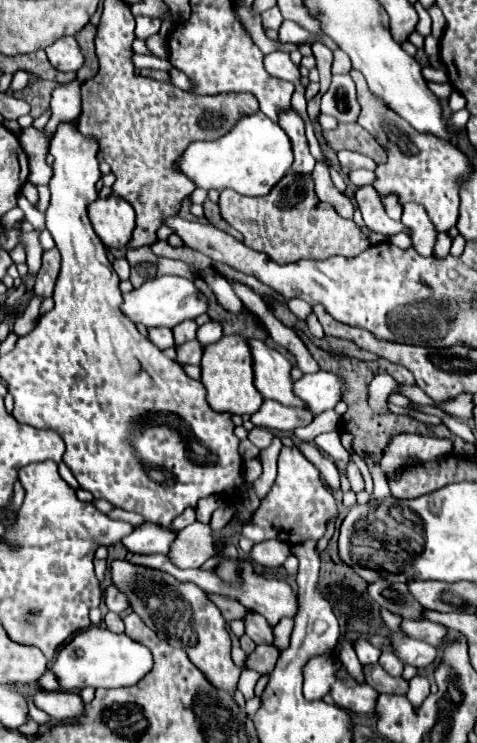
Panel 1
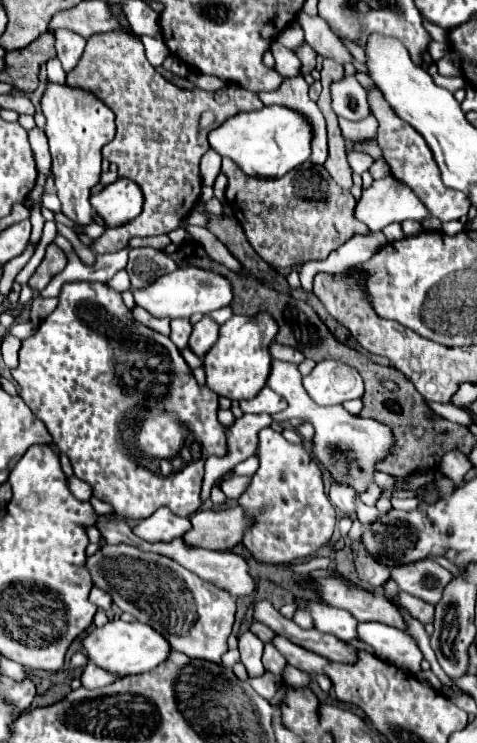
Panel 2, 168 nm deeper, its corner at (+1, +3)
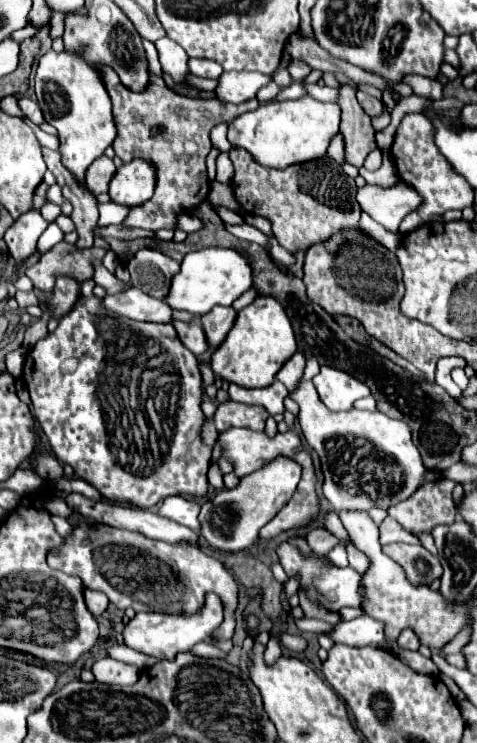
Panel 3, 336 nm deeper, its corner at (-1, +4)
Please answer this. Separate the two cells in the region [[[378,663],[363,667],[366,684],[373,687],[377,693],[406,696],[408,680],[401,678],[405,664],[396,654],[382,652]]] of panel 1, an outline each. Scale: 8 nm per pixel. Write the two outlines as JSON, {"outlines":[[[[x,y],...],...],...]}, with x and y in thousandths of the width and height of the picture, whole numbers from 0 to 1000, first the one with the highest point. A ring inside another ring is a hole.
{"outlines":[[[[801,878],[790,890],[816,908],[828,911],[839,911],[843,908],[849,894],[834,887],[830,880]]],[[[797,894],[761,898],[767,921],[782,925],[790,933],[832,937],[851,937],[855,931],[855,915],[816,908]]]]}

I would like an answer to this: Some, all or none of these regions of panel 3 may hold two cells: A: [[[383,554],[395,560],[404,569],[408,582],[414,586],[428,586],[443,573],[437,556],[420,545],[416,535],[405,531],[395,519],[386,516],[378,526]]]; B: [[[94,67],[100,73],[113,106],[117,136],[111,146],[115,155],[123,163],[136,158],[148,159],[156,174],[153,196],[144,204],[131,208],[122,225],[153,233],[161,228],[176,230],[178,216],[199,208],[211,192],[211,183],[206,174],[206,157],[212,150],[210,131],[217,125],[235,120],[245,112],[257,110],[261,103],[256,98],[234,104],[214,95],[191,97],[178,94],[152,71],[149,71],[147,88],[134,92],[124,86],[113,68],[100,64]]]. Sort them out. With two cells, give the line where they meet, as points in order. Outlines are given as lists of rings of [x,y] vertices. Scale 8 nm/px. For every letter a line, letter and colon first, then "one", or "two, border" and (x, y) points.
A: two, border (419, 545), (392, 542), (381, 546)
B: one

